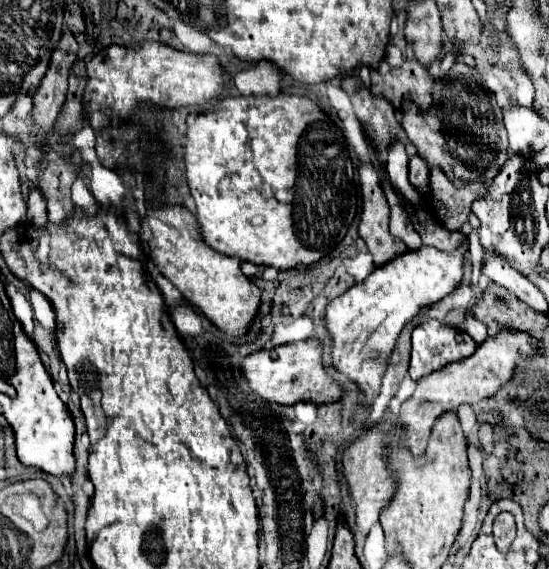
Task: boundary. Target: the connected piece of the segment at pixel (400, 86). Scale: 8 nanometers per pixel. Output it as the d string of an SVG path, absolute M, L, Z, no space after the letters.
M416 59L406 61L402 69L390 69L384 77L380 77L376 71L372 71L372 89L374 95L384 95L390 99L396 107L402 103L402 99L410 99L418 103L420 107L430 107L432 103L432 83L434 77L430 71L420 65Z

